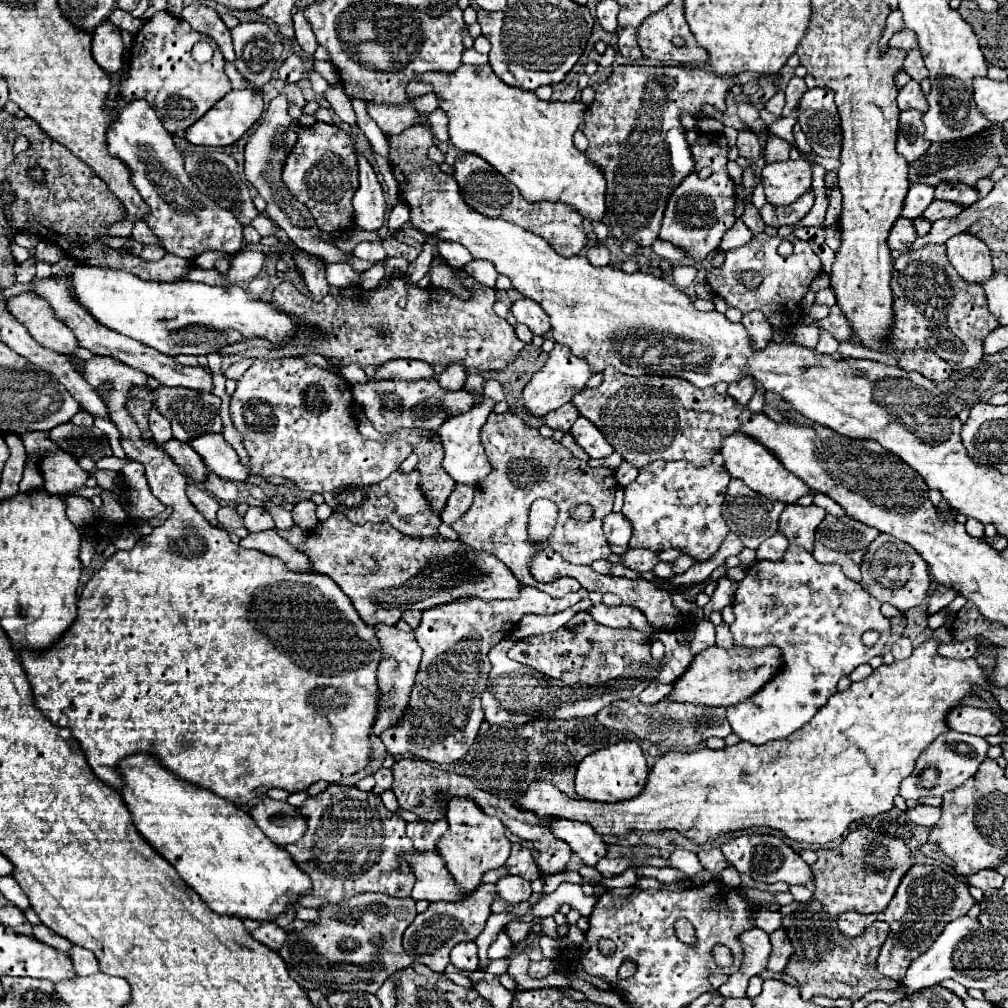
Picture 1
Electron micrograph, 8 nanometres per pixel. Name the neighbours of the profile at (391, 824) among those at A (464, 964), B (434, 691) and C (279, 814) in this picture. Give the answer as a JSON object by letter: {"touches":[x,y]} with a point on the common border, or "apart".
{"A":"apart","B":"apart","C":{"touches":[306,827]}}

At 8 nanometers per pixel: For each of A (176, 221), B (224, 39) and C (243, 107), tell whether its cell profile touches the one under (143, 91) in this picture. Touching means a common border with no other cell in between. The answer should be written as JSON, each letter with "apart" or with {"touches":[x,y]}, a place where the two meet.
{"A":{"touches":[152,109]},"B":{"touches":[195,29]},"C":{"touches":[209,109]}}

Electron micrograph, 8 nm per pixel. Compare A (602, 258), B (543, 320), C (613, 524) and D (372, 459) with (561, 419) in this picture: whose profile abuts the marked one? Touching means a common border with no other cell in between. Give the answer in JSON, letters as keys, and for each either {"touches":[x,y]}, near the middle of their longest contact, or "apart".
{"A":"apart","B":"apart","C":"apart","D":"apart"}

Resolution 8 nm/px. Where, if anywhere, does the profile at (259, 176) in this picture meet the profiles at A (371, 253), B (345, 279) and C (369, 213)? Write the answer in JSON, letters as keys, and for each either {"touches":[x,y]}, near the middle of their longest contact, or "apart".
{"A":{"touches":[365,241]},"B":{"touches":[335,261]},"C":{"touches":[368,230]}}

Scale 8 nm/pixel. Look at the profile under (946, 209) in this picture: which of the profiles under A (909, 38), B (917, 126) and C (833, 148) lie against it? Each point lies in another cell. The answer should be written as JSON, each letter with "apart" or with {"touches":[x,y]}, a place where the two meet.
{"A":"apart","B":"apart","C":"apart"}

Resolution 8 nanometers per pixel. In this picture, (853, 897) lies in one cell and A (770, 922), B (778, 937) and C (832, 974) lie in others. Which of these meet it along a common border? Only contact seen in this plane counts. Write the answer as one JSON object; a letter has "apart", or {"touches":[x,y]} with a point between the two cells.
{"A":"apart","B":"apart","C":{"touches":[823,909]}}

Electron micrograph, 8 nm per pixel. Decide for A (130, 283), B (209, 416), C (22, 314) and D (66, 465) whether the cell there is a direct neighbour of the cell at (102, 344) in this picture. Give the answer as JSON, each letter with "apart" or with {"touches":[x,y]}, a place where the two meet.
{"A":{"touches":[112,329]},"B":{"touches":[187,387]},"C":{"touches":[56,316]},"D":"apart"}

